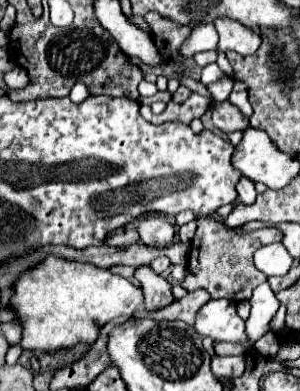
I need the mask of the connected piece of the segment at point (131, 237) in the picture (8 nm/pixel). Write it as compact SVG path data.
M125 230L125 232L119 232L119 234L113 234L109 238L105 238L105 246L129 246L133 242L139 242L139 234L137 230Z

